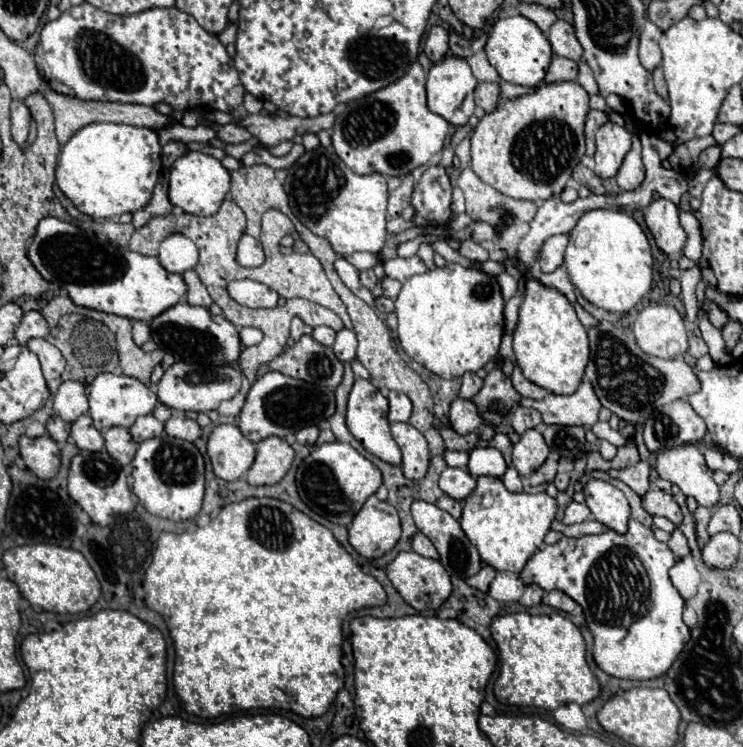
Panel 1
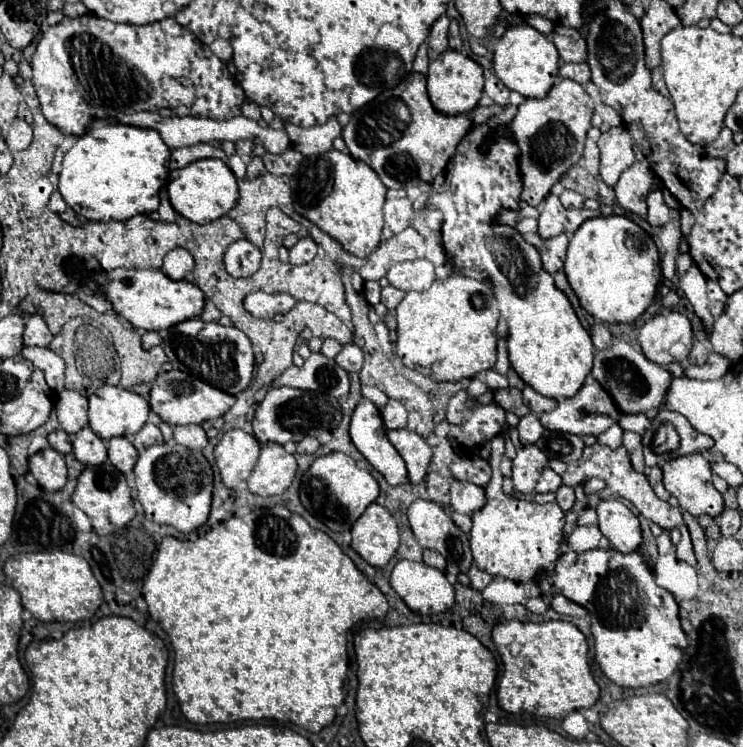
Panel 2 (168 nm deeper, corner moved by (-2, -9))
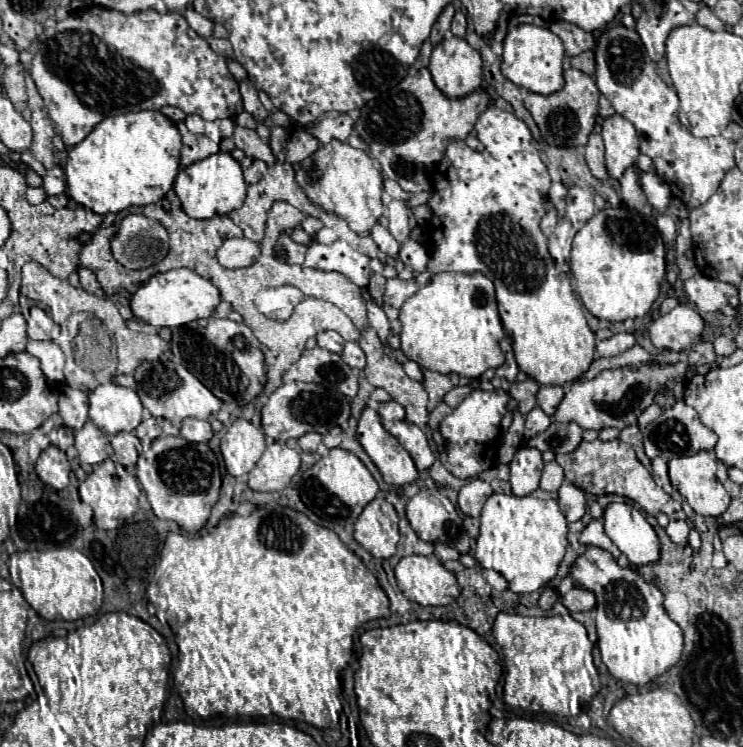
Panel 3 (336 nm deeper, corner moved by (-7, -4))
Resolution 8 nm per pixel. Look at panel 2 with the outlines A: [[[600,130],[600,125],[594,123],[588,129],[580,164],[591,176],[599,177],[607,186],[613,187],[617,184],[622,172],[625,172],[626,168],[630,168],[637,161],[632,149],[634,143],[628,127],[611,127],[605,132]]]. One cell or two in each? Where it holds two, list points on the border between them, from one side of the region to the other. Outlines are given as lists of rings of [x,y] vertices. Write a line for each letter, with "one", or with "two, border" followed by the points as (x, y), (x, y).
A: two, border (603, 132), (596, 142), (600, 154), (599, 176)

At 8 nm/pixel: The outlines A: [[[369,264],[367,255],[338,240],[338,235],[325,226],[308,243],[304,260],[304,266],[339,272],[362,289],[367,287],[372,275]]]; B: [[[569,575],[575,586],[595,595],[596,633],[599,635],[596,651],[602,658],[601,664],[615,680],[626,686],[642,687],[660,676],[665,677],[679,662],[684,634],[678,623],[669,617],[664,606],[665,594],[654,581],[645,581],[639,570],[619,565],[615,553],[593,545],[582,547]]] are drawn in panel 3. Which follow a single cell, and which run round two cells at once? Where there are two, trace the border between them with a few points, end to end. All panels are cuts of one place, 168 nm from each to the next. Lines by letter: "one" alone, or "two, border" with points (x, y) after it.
A: two, border (312, 239), (323, 244), (337, 240)
B: one

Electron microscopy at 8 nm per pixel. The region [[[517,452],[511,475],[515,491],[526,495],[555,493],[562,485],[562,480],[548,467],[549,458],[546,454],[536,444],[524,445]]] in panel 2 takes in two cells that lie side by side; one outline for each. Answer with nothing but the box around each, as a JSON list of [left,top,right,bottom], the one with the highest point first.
[[511,444,549,495],[535,467,562,493]]

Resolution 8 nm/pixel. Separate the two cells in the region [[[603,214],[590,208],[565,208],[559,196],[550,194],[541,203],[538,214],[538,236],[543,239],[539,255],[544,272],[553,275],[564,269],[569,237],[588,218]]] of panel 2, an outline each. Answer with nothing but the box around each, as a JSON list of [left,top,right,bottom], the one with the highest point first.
[[537,193,603,240],[539,234,569,275]]

